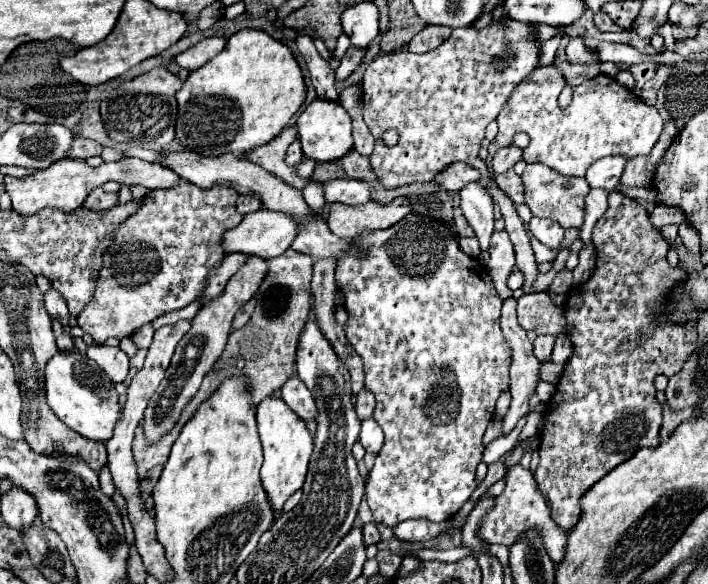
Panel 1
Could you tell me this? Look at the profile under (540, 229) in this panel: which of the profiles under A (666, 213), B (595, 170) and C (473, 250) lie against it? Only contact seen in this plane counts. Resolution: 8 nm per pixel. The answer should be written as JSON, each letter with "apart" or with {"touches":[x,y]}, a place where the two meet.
{"A":"apart","B":"apart","C":"apart"}

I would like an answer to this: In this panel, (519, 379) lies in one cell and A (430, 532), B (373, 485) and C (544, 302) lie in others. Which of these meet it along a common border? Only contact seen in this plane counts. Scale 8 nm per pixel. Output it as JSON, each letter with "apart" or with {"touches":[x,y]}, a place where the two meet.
{"A":"apart","B":{"touches":[508,344]},"C":{"touches":[517,319]}}

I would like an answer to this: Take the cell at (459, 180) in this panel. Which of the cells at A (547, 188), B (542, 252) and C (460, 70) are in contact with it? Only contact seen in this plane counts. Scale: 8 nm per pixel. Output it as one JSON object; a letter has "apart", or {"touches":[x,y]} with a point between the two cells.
{"A":"apart","B":"apart","C":{"touches":[461,162]}}

